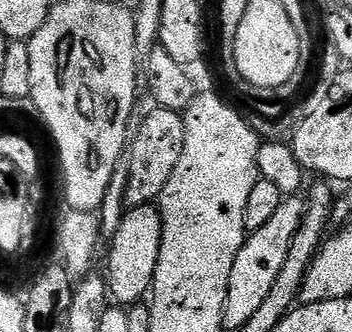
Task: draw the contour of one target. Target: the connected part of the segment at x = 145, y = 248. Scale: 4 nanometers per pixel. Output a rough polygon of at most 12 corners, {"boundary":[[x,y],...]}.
{"boundary":[[134,206],[110,239],[106,281],[113,303],[149,297],[162,220]]}

